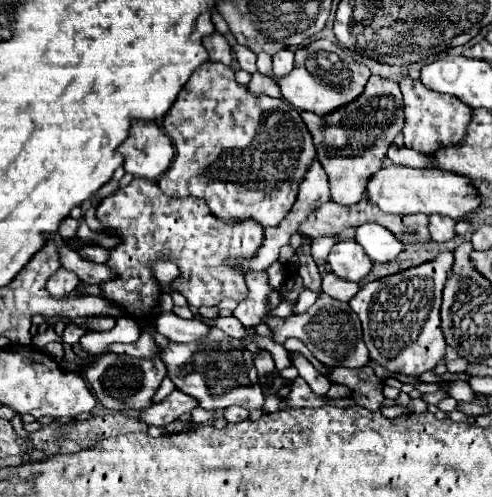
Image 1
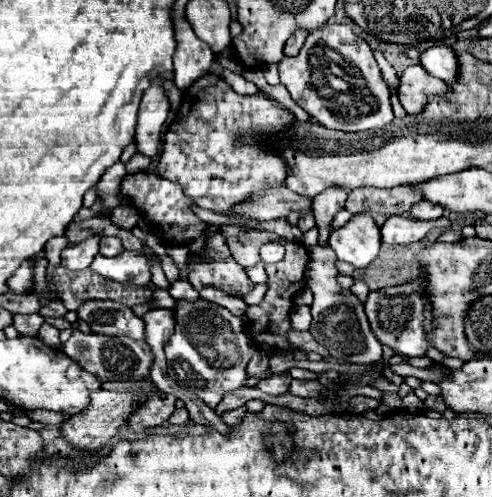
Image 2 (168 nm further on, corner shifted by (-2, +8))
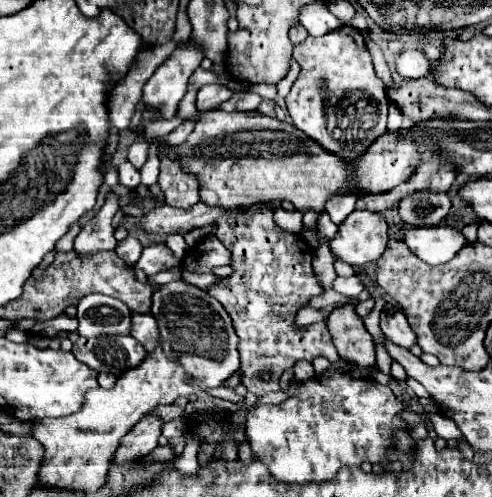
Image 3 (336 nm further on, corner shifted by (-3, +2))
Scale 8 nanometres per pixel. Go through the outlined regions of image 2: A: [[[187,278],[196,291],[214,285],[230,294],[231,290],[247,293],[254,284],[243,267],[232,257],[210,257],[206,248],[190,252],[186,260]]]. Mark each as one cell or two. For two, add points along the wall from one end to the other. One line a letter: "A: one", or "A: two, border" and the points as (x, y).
A: one

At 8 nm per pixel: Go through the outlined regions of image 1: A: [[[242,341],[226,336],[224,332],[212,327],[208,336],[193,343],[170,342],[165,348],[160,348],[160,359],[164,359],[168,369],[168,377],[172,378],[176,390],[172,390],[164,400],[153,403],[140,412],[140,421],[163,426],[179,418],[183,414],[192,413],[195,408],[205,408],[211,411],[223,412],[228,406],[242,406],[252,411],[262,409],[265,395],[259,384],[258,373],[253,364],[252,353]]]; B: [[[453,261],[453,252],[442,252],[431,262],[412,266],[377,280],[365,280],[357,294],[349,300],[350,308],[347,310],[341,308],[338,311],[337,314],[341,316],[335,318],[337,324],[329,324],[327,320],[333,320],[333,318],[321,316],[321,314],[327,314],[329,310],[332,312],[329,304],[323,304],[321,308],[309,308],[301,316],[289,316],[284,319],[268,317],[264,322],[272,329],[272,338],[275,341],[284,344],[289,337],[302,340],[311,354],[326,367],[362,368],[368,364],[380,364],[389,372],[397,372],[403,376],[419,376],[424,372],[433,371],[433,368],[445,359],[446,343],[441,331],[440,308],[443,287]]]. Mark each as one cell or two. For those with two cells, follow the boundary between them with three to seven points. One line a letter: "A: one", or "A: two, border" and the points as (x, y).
A: two, border (176, 389), (192, 395), (199, 406)
B: two, border (350, 307), (359, 318), (362, 340), (368, 350), (368, 357), (371, 363)

